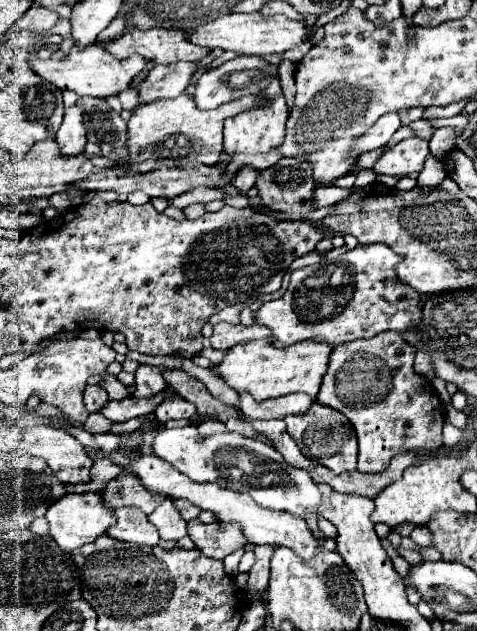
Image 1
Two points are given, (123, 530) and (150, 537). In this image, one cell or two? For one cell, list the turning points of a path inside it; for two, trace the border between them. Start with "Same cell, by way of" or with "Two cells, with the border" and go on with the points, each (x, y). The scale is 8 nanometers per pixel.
Same cell, by way of (135, 534)

